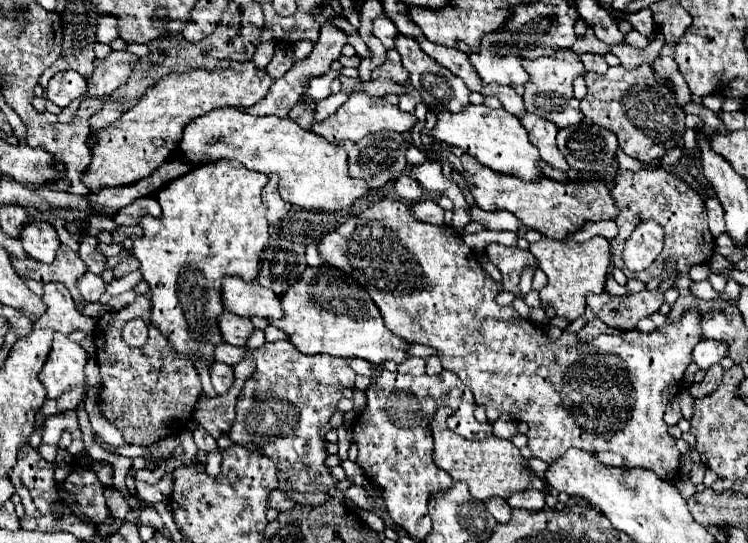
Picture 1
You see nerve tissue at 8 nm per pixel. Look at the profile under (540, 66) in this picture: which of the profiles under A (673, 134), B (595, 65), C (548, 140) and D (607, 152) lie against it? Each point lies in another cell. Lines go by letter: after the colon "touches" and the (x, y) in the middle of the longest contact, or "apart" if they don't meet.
A: touches (580, 109)
B: touches (582, 63)
C: touches (544, 117)
D: touches (570, 125)

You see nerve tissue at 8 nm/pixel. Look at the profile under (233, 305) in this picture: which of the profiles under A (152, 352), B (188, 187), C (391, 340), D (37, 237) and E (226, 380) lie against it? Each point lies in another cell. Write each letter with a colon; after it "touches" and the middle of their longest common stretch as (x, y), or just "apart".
A: apart
B: touches (223, 280)
C: touches (282, 308)
D: apart
E: apart

